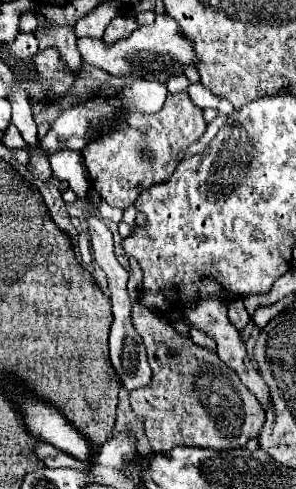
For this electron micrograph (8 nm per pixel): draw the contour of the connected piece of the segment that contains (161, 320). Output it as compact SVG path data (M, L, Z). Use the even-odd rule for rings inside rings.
M135 303L135 305L133 305L133 327L137 329L137 333L139 333L139 335L143 337L143 341L145 341L147 359L149 359L149 365L151 365L153 375L151 375L151 383L149 383L147 387L143 387L143 389L133 389L133 391L129 393L129 399L131 399L133 411L135 411L139 417L143 417L143 429L145 429L145 435L147 435L147 439L149 439L149 443L151 443L151 449L153 449L155 453L167 453L167 451L171 451L171 449L177 447L177 445L185 445L185 447L205 447L205 449L233 449L233 447L245 447L245 443L247 443L249 439L255 439L255 437L259 435L261 425L263 425L263 421L265 421L265 411L263 411L261 403L259 403L259 401L255 399L255 395L239 381L239 377L217 357L217 353L207 351L207 349L195 345L189 337L179 335L179 333L171 327L171 323L169 323L165 317L159 317L159 315L151 313L151 311L149 311L147 307L143 307L141 303ZM171 347L177 349L177 355L167 353Z

